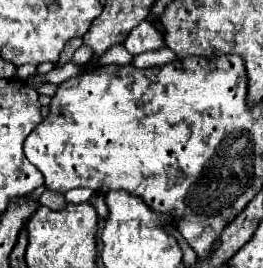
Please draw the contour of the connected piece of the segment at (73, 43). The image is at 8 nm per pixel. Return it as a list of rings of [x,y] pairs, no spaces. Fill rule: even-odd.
[[[73,38],[64,46],[56,67],[72,60],[74,52],[83,44],[82,38]]]

